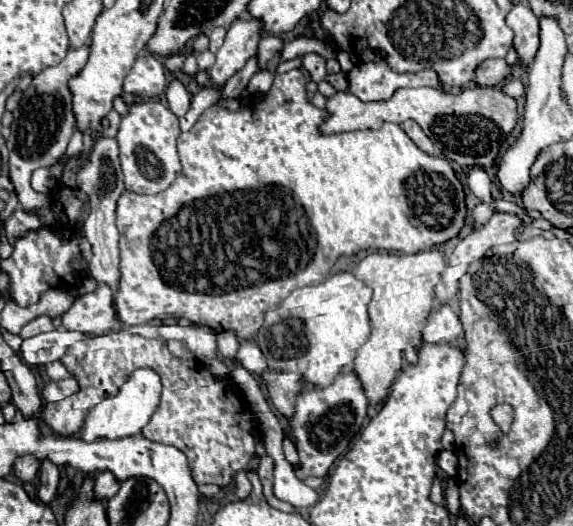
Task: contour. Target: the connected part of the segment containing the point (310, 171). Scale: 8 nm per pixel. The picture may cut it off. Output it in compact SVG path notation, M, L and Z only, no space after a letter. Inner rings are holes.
M290 70L286 74L276 74L272 88L260 98L252 100L250 110L242 106L242 110L232 112L226 108L210 106L200 120L194 124L192 130L182 132L178 138L178 154L182 162L180 176L172 182L172 186L160 194L154 196L140 196L134 192L124 192L118 200L118 230L120 230L120 288L114 294L114 304L118 310L118 318L132 326L132 324L146 324L150 320L164 320L164 318L186 318L192 324L208 326L214 332L234 332L238 340L250 340L258 334L260 326L264 324L264 314L272 308L278 308L282 300L288 296L284 288L296 290L304 286L318 286L326 278L338 274L338 272L350 272L356 276L358 264L372 252L388 252L388 254L416 254L426 252L428 248L434 248L438 244L444 244L452 238L456 238L466 222L466 196L460 178L452 170L450 162L446 158L428 156L422 152L402 130L398 124L384 124L378 130L360 130L360 132L342 132L332 136L322 136L318 130L318 124L328 118L326 110L316 108L306 100L306 80L300 70ZM180 242L194 242L196 250L182 260ZM216 246L226 248L226 264L222 260L222 254L216 252Z

